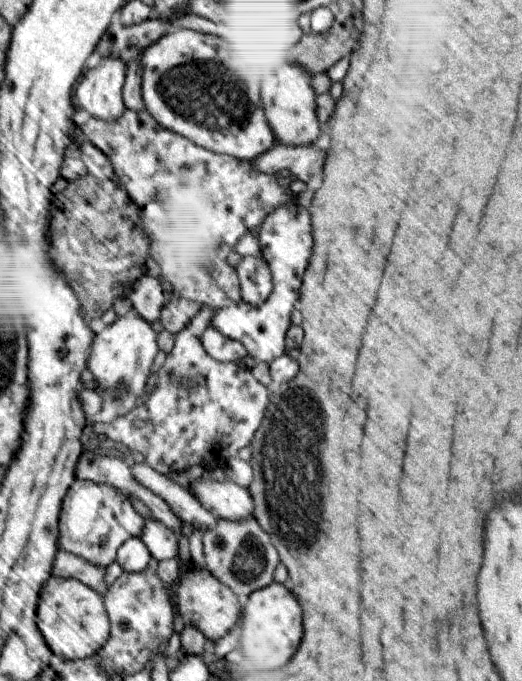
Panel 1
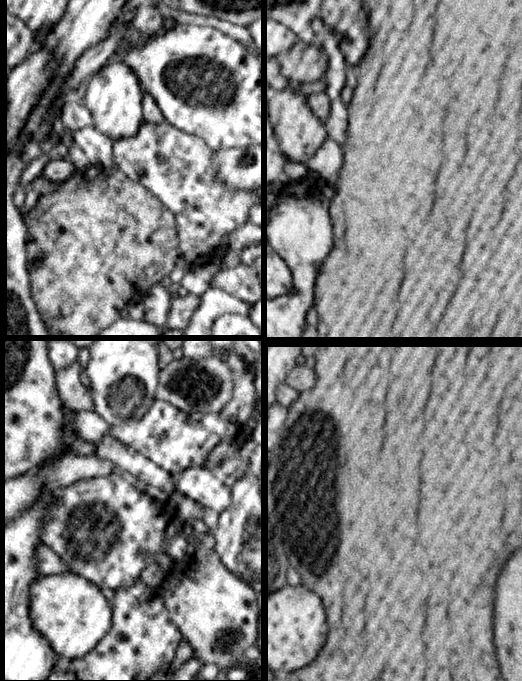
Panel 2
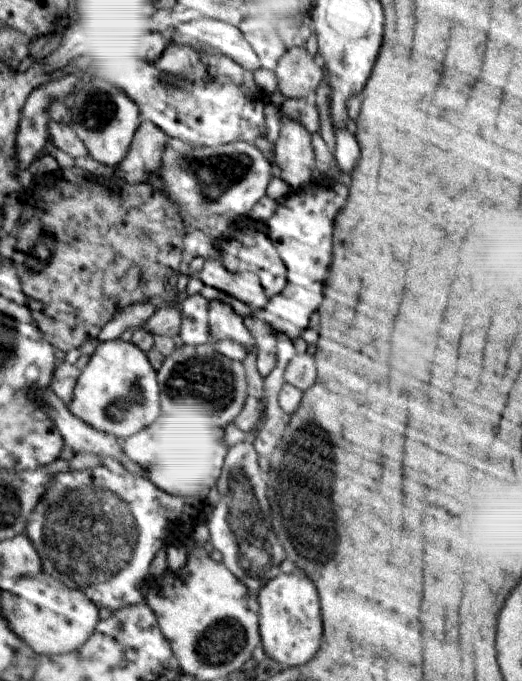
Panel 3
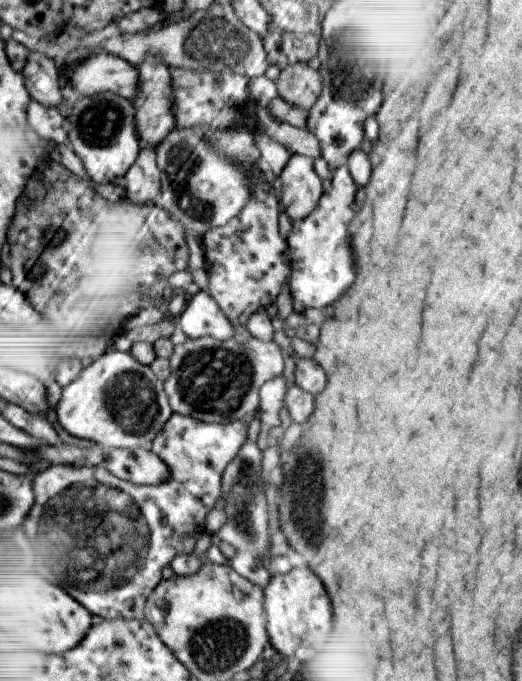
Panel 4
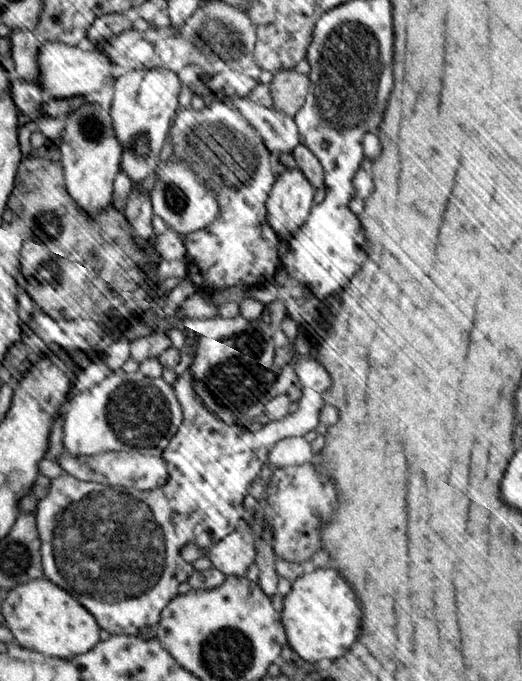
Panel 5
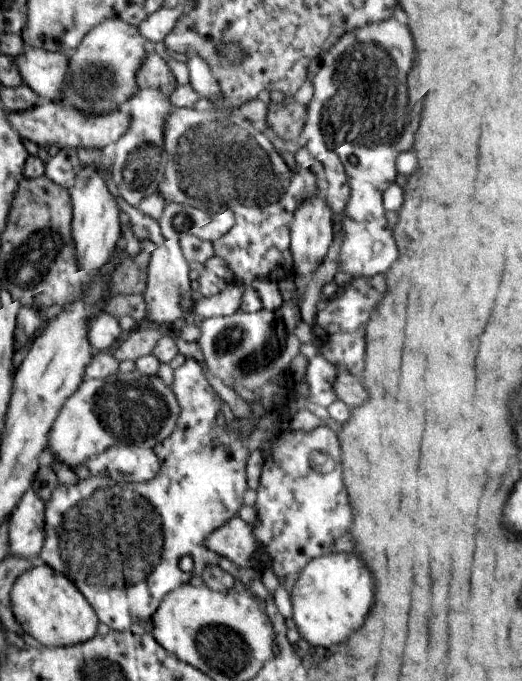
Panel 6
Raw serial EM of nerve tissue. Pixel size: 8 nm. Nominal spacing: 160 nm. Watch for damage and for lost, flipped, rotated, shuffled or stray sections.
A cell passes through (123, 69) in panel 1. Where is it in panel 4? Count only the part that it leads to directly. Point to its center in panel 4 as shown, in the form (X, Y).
(102, 127)

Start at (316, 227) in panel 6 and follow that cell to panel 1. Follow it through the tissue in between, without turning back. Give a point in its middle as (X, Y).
(289, 103)

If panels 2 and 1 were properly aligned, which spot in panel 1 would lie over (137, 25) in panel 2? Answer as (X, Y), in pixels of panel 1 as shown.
(130, 31)

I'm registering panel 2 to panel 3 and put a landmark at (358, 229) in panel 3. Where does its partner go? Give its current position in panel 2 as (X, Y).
(364, 225)

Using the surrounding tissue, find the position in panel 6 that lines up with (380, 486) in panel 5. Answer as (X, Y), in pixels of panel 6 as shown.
(378, 475)

